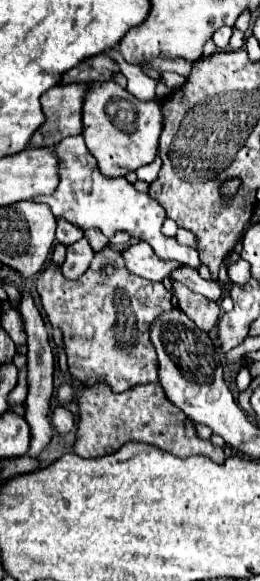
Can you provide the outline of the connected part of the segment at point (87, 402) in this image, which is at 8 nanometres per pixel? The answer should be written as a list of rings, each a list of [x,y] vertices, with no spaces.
[[[158,382],[142,384],[122,394],[108,390],[108,384],[84,384],[82,392],[78,394],[78,408],[80,424],[76,432],[74,452],[80,458],[98,458],[112,454],[126,442],[152,444],[182,458],[192,454],[206,454],[214,462],[222,462],[226,458],[222,448],[214,446],[210,440],[202,440],[196,434],[192,420],[164,398]]]

